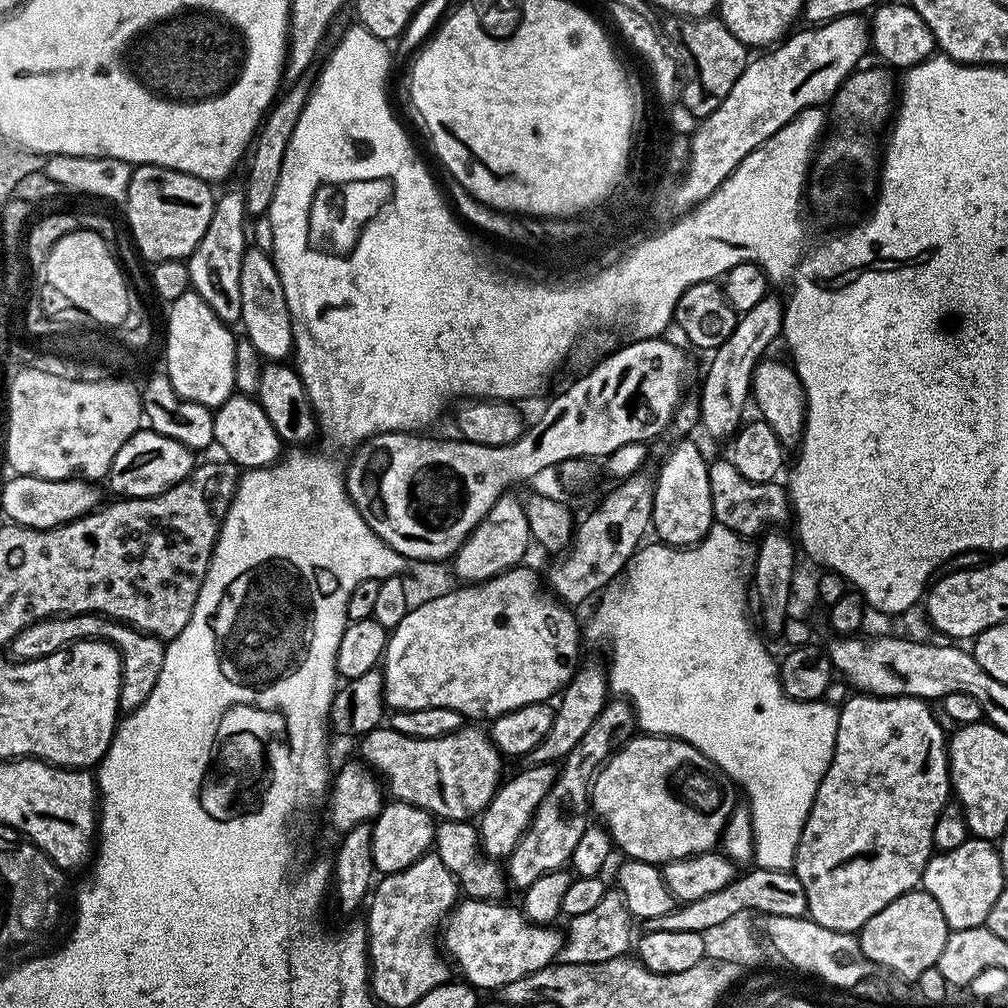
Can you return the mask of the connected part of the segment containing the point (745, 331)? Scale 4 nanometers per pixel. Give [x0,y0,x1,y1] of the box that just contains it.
[699,294,784,440]

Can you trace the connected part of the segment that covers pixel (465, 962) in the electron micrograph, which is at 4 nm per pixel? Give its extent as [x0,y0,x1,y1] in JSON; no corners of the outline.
[442,898,564,990]

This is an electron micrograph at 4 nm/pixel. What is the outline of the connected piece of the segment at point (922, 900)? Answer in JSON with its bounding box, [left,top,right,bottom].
[858,890,949,982]

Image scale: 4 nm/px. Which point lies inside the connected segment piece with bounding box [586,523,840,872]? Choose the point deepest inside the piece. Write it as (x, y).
(684, 655)

